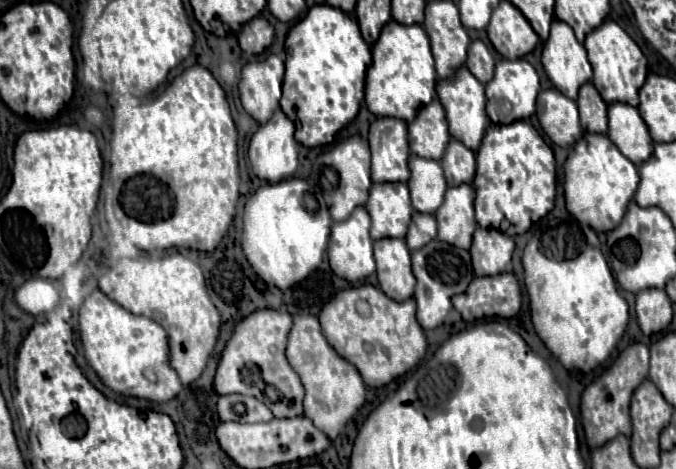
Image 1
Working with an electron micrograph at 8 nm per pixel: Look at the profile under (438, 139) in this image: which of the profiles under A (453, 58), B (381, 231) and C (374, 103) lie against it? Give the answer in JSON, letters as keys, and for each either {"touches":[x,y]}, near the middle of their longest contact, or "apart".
{"A":"apart","B":"apart","C":{"touches":[421,108]}}

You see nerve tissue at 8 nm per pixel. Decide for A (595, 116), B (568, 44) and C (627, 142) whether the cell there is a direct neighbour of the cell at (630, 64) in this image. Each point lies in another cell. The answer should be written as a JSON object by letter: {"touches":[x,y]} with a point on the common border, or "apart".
{"A":{"touches":[598,92]},"B":{"touches":[588,61]},"C":{"touches":[623,103]}}

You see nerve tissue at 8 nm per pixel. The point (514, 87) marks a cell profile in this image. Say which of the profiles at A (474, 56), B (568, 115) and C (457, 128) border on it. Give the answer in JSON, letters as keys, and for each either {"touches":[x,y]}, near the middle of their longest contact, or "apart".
{"A":{"touches":[492,75]},"B":{"touches":[535,101]},"C":{"touches":[485,103]}}

